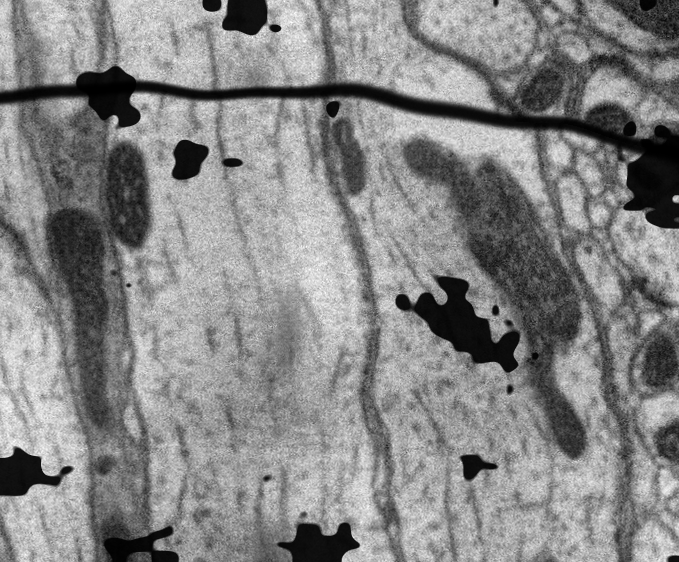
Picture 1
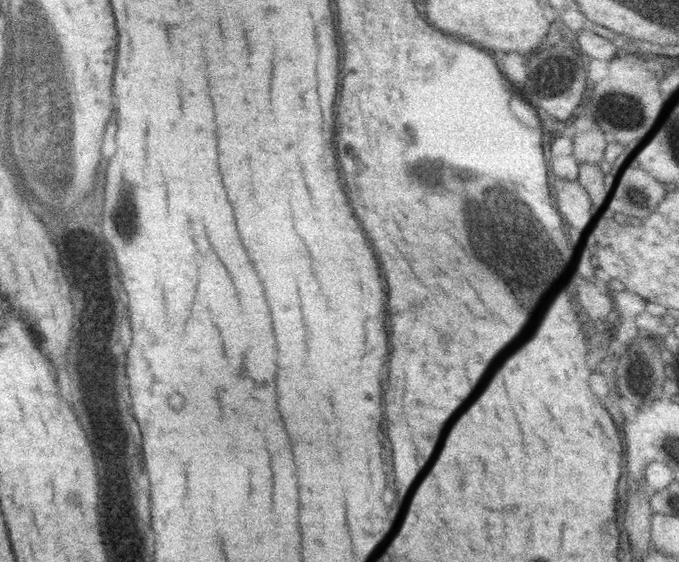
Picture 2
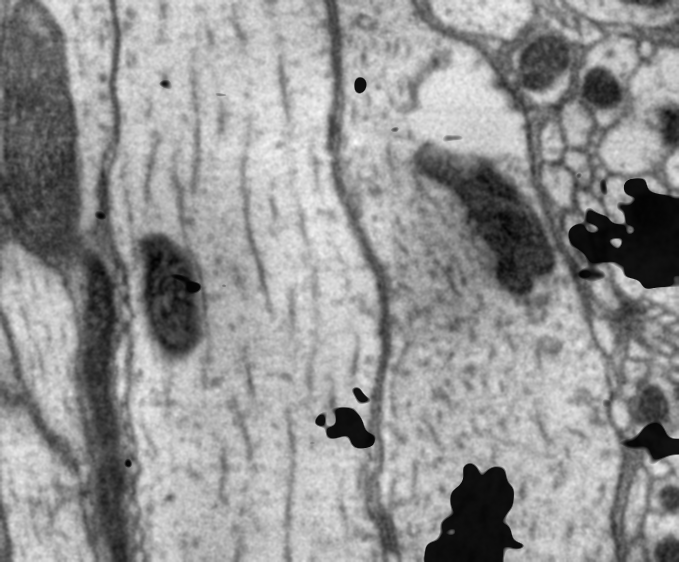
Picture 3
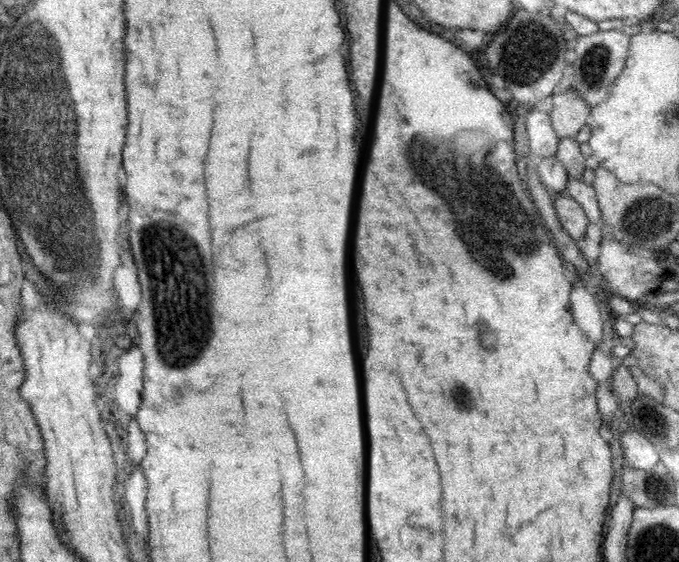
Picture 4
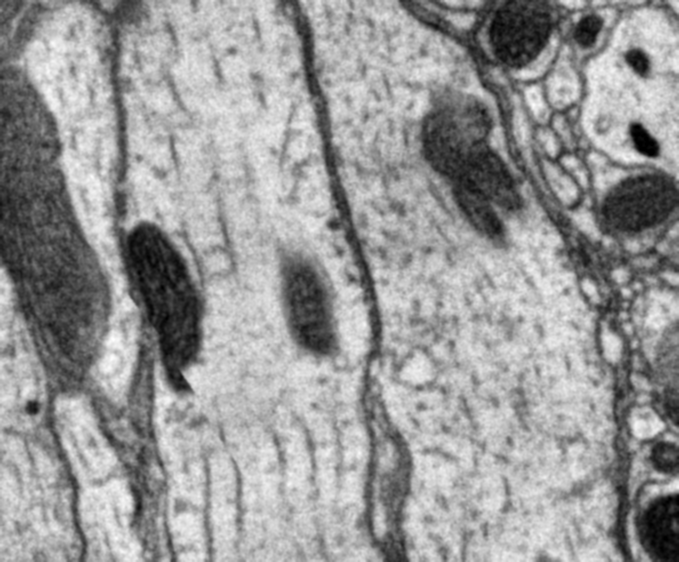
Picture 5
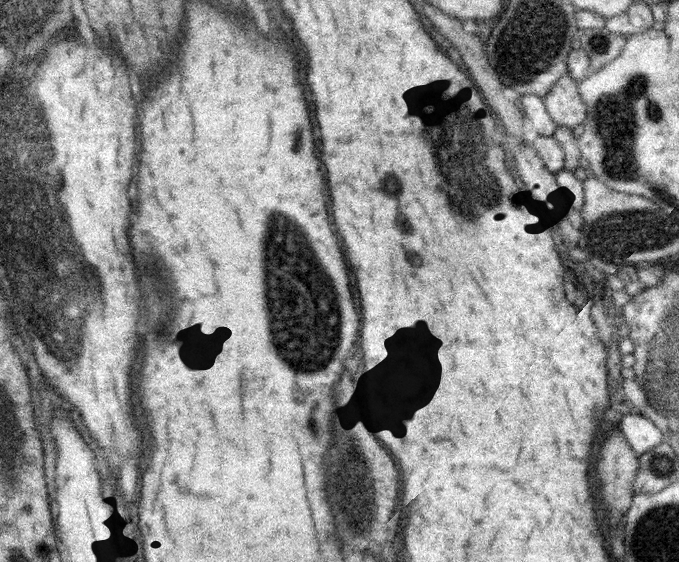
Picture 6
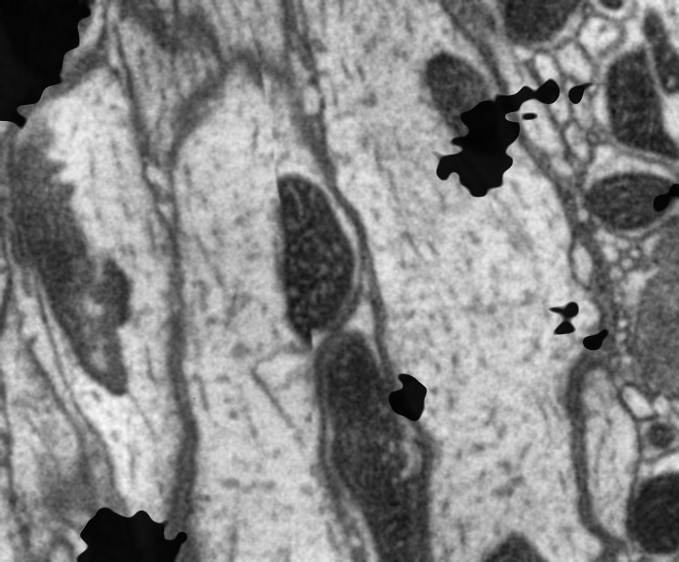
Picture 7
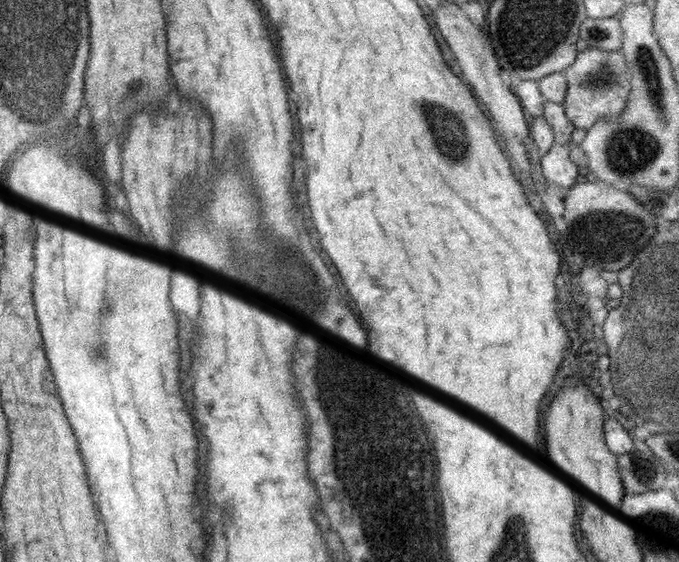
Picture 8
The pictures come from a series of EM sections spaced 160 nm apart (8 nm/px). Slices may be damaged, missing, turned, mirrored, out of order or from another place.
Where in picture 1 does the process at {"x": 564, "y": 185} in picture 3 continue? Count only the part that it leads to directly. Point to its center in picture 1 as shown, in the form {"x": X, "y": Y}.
{"x": 572, "y": 198}

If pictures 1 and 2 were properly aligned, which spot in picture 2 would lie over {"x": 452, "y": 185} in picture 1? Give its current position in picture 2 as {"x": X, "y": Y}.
{"x": 462, "y": 204}

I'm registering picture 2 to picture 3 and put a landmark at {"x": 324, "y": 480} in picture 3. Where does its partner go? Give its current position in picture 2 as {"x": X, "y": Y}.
{"x": 335, "y": 487}

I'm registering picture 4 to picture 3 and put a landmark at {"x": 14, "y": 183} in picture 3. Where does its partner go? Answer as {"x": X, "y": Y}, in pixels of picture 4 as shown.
{"x": 19, "y": 183}

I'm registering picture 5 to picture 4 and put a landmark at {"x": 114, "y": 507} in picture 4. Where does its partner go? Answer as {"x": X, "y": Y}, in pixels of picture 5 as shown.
{"x": 134, "y": 538}

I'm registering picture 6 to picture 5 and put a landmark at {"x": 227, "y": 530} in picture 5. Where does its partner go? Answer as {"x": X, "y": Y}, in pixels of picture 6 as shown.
{"x": 195, "y": 511}

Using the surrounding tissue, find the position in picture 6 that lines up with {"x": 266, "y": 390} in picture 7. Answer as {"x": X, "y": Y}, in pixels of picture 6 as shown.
{"x": 247, "y": 404}

